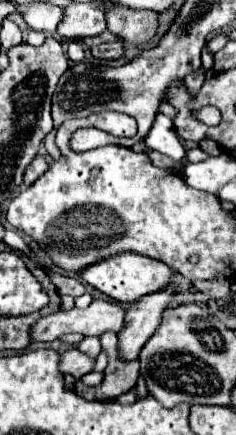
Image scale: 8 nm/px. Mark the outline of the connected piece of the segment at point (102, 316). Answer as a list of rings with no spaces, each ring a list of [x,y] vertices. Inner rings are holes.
[[[98,298],[86,310],[72,308],[40,318],[32,328],[32,338],[36,342],[52,342],[68,332],[80,332],[84,336],[100,336],[108,330],[120,332],[124,316],[126,310],[122,306]]]

